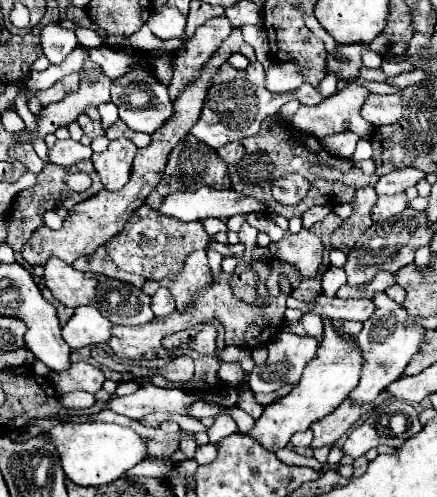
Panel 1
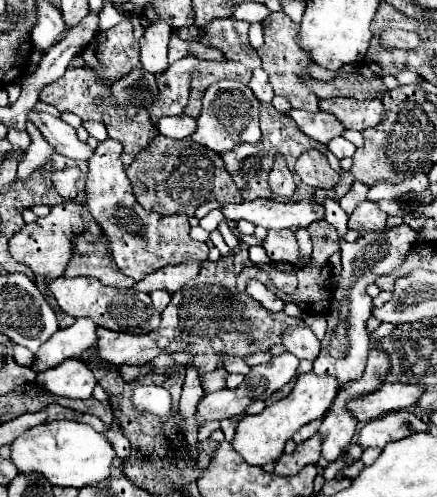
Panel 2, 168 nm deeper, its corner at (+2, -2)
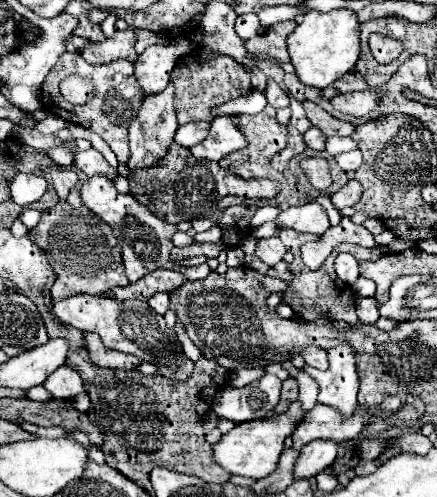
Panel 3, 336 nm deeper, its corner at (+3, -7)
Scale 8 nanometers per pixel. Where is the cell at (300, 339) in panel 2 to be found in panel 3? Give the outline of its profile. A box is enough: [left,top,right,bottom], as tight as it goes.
[302,348,328,370]

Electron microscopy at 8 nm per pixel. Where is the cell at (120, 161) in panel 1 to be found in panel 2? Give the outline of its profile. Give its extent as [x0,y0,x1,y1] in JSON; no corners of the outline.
[87,139,209,281]

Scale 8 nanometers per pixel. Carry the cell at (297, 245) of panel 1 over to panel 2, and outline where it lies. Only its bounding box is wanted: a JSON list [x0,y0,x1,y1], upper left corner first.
[263,229,311,267]

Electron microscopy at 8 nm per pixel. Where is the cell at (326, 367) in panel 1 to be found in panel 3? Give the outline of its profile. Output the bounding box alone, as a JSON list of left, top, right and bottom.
[212,400,306,480]

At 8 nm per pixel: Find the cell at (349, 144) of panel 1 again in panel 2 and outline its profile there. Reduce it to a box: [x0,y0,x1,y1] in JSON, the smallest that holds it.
[327,137,355,159]

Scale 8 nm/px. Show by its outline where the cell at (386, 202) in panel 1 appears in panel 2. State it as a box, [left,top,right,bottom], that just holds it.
[349,201,387,233]

